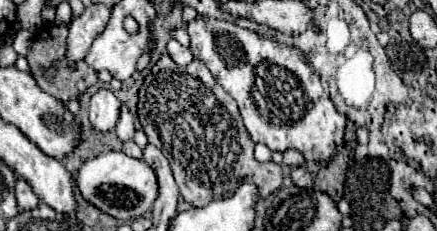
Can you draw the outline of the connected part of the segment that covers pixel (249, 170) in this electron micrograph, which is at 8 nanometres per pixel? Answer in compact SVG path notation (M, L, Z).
M162 56L152 66L138 92L138 120L148 136L148 142L160 148L168 158L182 198L194 208L202 208L212 200L232 196L244 180L256 184L260 198L268 198L282 184L282 168L278 164L260 164L254 160L254 142L250 140L250 134L242 124L242 116L234 98L224 92L218 82L214 82L210 70L196 58L190 62L190 66L178 66L170 56Z

